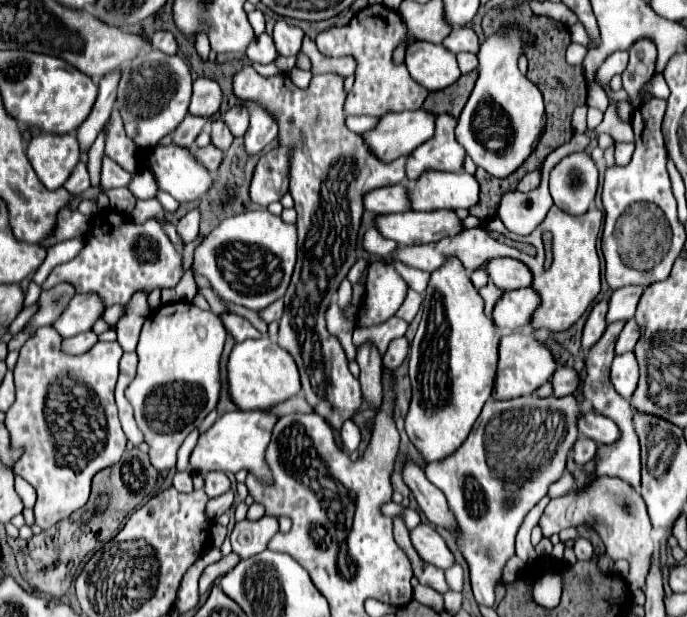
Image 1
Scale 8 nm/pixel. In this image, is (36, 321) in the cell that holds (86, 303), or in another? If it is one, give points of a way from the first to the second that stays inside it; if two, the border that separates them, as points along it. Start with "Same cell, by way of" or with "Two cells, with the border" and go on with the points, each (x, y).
Two cells, with the border (53, 327), (53, 323), (56, 323), (56, 320), (68, 309), (72, 298), (75, 298), (77, 293)

